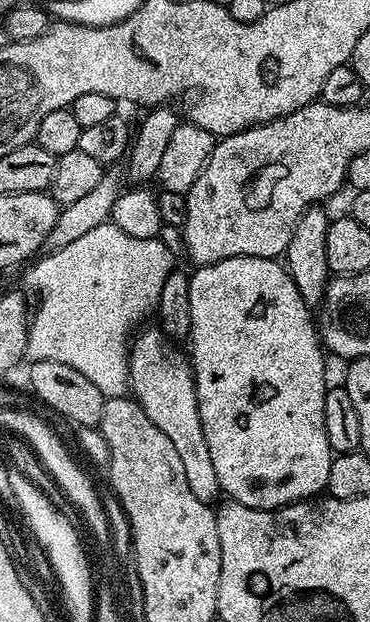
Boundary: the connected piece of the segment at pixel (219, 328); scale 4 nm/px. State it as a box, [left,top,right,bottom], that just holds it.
[186,257,333,511]

